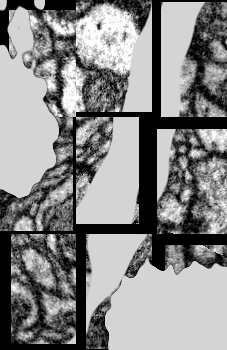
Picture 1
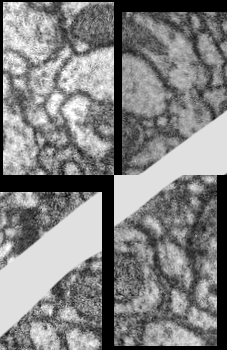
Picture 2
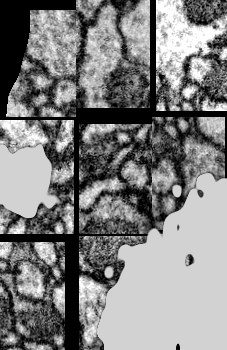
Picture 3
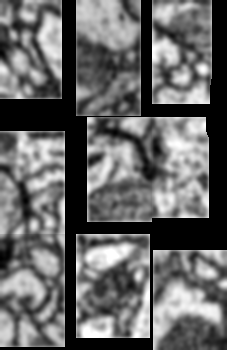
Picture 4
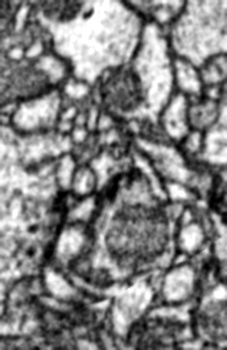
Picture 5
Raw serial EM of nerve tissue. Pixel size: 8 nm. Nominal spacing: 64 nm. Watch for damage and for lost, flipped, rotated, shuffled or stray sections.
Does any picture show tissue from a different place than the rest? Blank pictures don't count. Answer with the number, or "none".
none

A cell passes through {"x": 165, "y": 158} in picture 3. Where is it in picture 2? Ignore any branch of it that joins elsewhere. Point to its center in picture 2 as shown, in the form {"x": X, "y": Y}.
{"x": 175, "y": 262}

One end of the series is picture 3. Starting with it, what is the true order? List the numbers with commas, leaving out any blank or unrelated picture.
3, 5, 1, 4, 2

